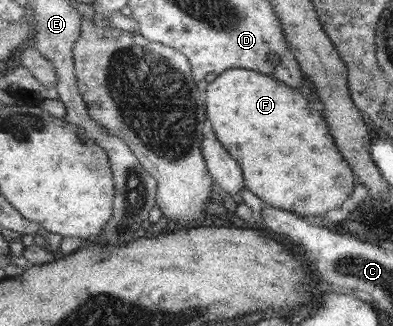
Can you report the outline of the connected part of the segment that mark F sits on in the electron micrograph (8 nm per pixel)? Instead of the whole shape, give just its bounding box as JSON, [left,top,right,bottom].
[206,68,358,217]

